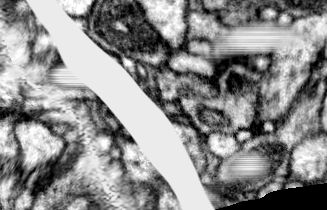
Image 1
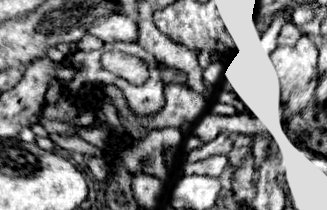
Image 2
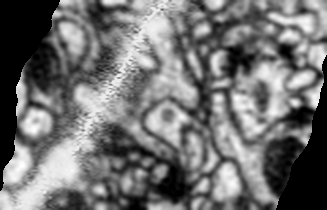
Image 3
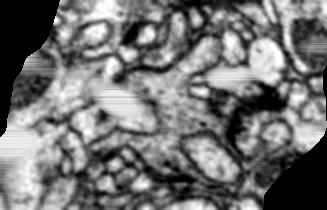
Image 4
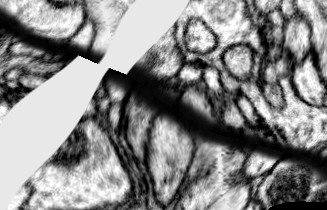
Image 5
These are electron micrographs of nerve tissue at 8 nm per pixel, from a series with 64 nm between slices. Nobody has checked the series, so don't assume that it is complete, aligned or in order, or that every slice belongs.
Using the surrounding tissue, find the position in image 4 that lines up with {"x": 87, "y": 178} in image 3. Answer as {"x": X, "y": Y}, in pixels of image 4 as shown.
{"x": 166, "y": 209}

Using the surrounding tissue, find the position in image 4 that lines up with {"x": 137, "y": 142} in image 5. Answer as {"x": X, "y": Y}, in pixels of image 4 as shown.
{"x": 189, "y": 172}

